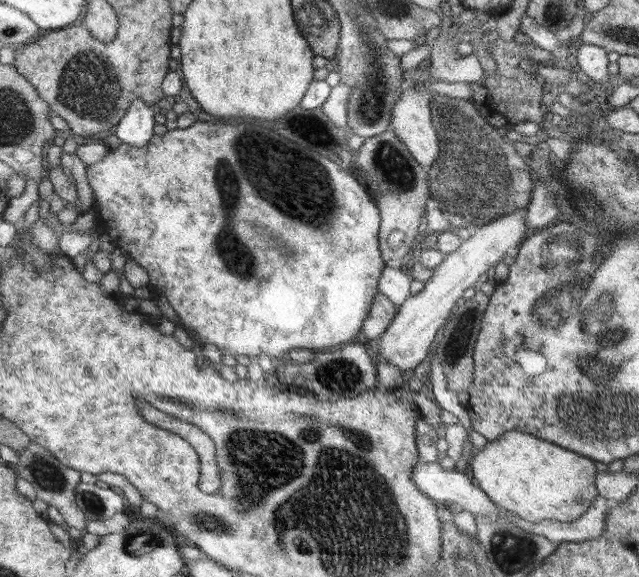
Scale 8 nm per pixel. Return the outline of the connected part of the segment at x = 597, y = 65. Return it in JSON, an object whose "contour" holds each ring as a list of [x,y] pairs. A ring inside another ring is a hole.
{"contour":[[[577,42],[576,57],[573,60],[575,69],[580,69],[594,81],[594,85],[604,87],[609,83],[606,51],[599,46]]]}

